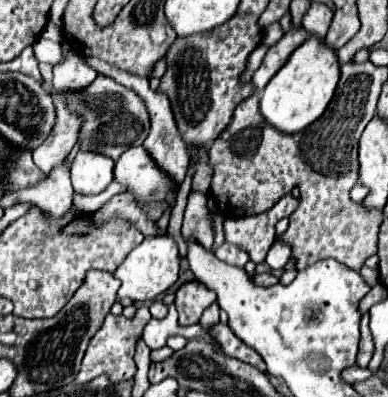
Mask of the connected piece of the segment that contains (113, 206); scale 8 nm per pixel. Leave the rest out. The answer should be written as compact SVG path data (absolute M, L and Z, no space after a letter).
M121 193L121 195L115 195L111 201L107 201L97 213L97 221L103 225L107 219L111 217L125 217L127 221L131 221L145 237L153 237L153 235L165 235L159 227L157 227L157 221L153 221L145 207L137 203L135 195L133 193Z

